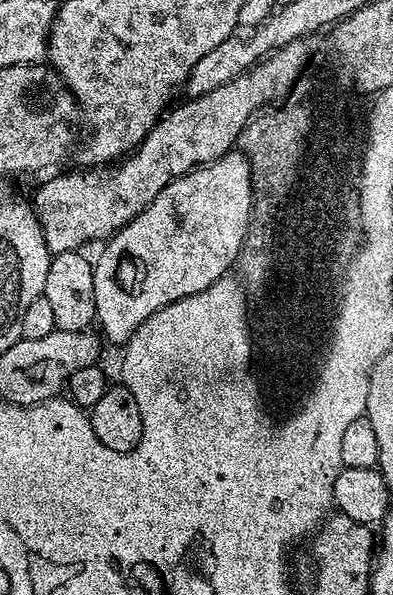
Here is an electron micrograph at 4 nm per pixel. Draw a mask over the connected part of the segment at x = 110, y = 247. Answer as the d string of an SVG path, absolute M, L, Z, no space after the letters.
M240 152L224 154L222 158L202 164L181 178L176 178L142 214L137 214L123 229L104 243L101 255L93 262L95 276L95 308L97 322L104 341L124 344L144 322L167 304L195 296L203 288L211 288L234 269L241 254L247 232L249 213L253 207L251 168Z

